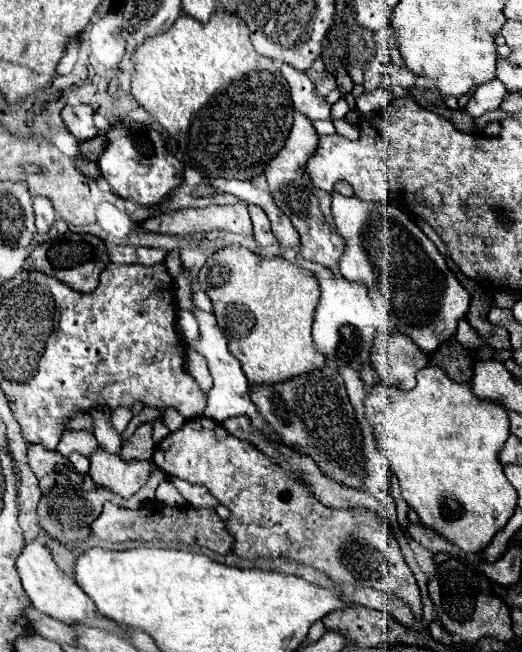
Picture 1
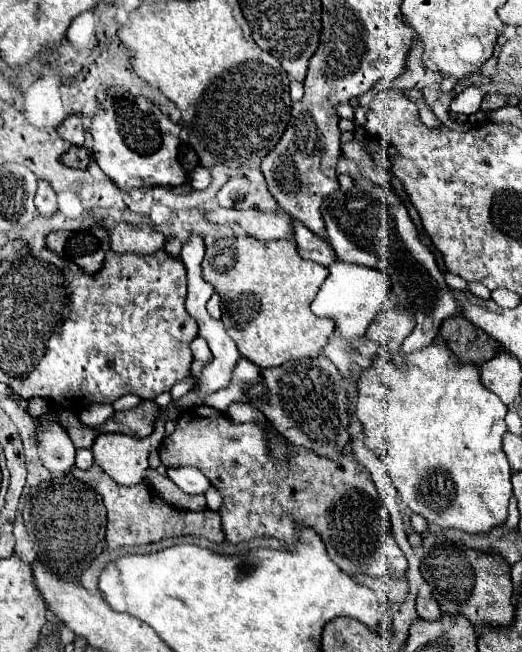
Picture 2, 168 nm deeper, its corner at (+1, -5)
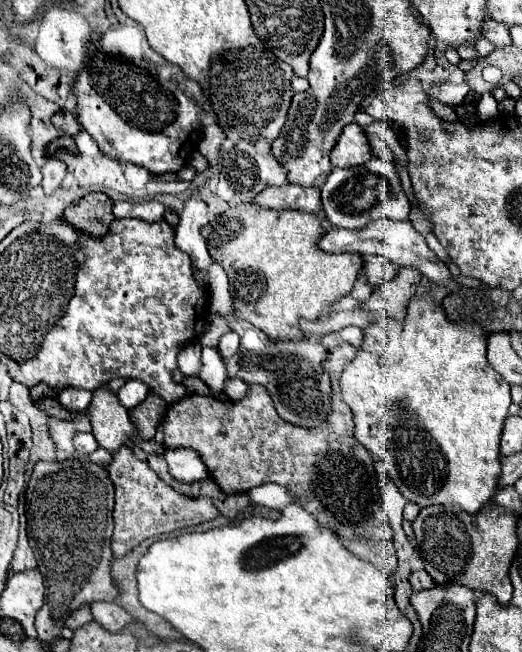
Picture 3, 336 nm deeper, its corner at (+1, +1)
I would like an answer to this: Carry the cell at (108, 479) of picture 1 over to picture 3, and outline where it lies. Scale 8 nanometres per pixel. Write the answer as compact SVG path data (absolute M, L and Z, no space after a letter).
M105 386L93 392L93 402L89 408L89 418L93 426L93 436L97 444L111 454L115 454L121 446L129 444L129 440L139 440L135 436L135 428L129 420L127 408L123 408L115 394L107 392Z

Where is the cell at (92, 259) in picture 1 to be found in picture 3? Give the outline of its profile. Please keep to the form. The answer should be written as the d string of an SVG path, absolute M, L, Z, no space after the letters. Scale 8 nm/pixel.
M91 192L85 198L81 198L79 204L69 206L63 212L63 220L91 238L103 238L113 222L111 208L113 202L105 194Z

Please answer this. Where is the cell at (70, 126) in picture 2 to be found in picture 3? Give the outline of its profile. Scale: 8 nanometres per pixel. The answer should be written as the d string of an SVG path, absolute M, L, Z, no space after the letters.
M67 110L57 112L53 116L53 124L55 124L55 128L59 128L61 132L65 132L69 136L77 136L81 132L81 124L79 124L77 116L71 114L71 112L67 112Z

